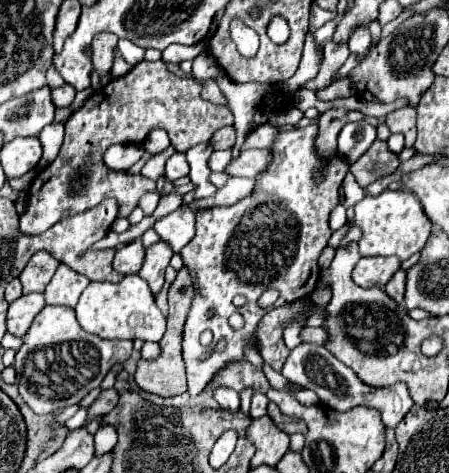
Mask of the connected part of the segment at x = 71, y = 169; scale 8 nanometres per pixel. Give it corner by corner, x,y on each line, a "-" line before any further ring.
142,60
126,76
114,78
104,88
96,90
86,100
86,104
66,120
66,136
64,136
64,142
62,142
62,148
60,148
56,160
52,164
48,164
32,182
32,186
28,190
28,208
20,216
20,232
22,234
42,234
56,222
60,222
68,216
76,216
84,210
90,210
106,198
114,198
118,202
118,218
128,216
138,206
140,196
146,192
157,192
156,183
141,174
124,174
124,170
118,170
118,172
108,170
102,160
104,152
112,144
122,144
122,142
140,144
140,142
144,142
144,134
148,134
148,130
152,130
152,128
164,128
168,132
170,142
176,148
176,152
186,152
188,148
192,148
200,142
210,142
216,130
234,124
234,116
226,106
218,106
218,104
212,104
210,100
200,98
200,92
202,92
200,80
180,78
180,76
172,74
164,62
148,62
148,60

